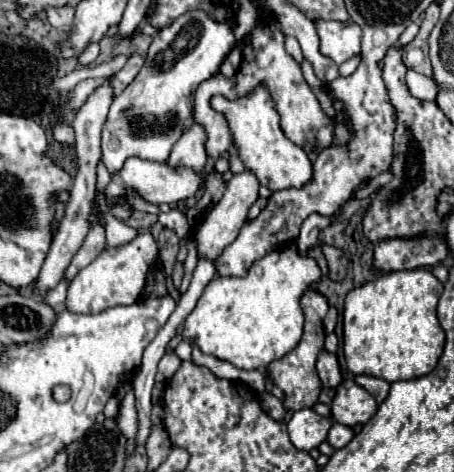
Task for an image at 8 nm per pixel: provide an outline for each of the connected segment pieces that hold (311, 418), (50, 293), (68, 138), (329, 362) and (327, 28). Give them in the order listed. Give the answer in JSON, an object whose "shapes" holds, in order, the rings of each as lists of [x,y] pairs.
{"shapes":[[[[311,408],[297,410],[287,422],[287,430],[293,446],[307,452],[311,448],[317,448],[321,442],[325,442],[329,428],[331,428],[331,420],[325,416],[319,416]]],[[[59,282],[53,290],[47,290],[41,300],[43,300],[47,306],[57,308],[59,304],[65,302],[65,294],[67,294],[67,284],[65,284],[65,282]]],[[[55,126],[53,128],[53,138],[59,142],[59,144],[67,144],[67,146],[73,146],[75,144],[75,138],[73,138],[73,126]]],[[[325,350],[319,354],[317,372],[319,372],[319,378],[321,378],[321,382],[323,382],[325,388],[337,388],[341,384],[341,380],[343,380],[337,358],[333,354],[325,352]]],[[[317,20],[315,26],[321,40],[321,52],[335,64],[343,64],[361,52],[361,28],[355,22]]]]}

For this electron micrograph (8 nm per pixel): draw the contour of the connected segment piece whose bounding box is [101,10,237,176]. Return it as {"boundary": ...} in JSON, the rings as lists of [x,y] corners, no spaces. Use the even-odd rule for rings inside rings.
{"boundary":[[[195,10],[179,16],[171,26],[163,28],[151,42],[145,66],[137,74],[137,78],[125,88],[123,94],[113,98],[113,104],[109,108],[107,122],[103,126],[103,136],[101,136],[101,150],[103,150],[103,164],[105,168],[115,176],[117,170],[125,164],[127,158],[137,156],[143,160],[167,160],[171,154],[173,144],[181,138],[181,134],[193,124],[193,94],[197,86],[205,80],[217,74],[221,62],[225,60],[225,54],[233,50],[237,44],[233,30],[225,22],[213,22],[205,12]],[[141,122],[147,122],[149,126],[141,126]]]}

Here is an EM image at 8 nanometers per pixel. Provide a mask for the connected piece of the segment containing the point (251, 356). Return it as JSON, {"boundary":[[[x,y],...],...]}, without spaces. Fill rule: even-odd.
{"boundary":[[[287,244],[285,248],[273,250],[265,254],[265,258],[253,262],[253,266],[243,278],[237,278],[237,276],[213,278],[203,290],[195,310],[187,316],[183,324],[183,338],[195,342],[205,354],[227,360],[241,370],[263,368],[269,362],[285,356],[301,340],[301,330],[305,322],[303,308],[299,306],[301,294],[305,294],[305,290],[311,284],[317,284],[319,280],[321,280],[321,270],[317,262],[311,256],[299,254],[295,244]]]}

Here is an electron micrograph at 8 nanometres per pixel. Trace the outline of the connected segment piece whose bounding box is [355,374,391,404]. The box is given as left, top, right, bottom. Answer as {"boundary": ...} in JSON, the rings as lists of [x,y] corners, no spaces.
{"boundary":[[[355,376],[355,382],[361,386],[361,388],[365,388],[369,394],[373,394],[373,398],[377,400],[377,404],[381,404],[385,398],[387,398],[387,394],[389,394],[389,382],[385,382],[385,380],[381,380],[381,378],[373,378],[373,376]]]}

